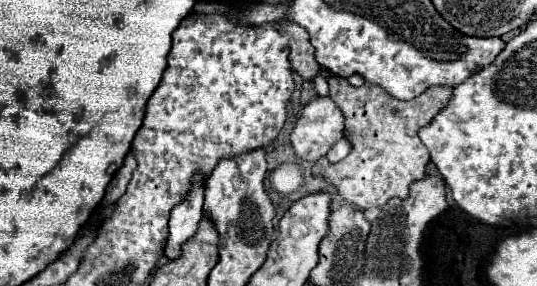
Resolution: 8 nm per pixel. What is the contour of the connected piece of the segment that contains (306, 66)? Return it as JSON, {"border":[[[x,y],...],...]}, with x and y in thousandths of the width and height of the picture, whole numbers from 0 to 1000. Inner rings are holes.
{"border":[[[521,80],[521,101],[540,129],[540,220],[544,241],[566,276],[585,283],[585,269],[600,248],[585,206],[585,171],[574,143],[574,115],[551,80]]]}

